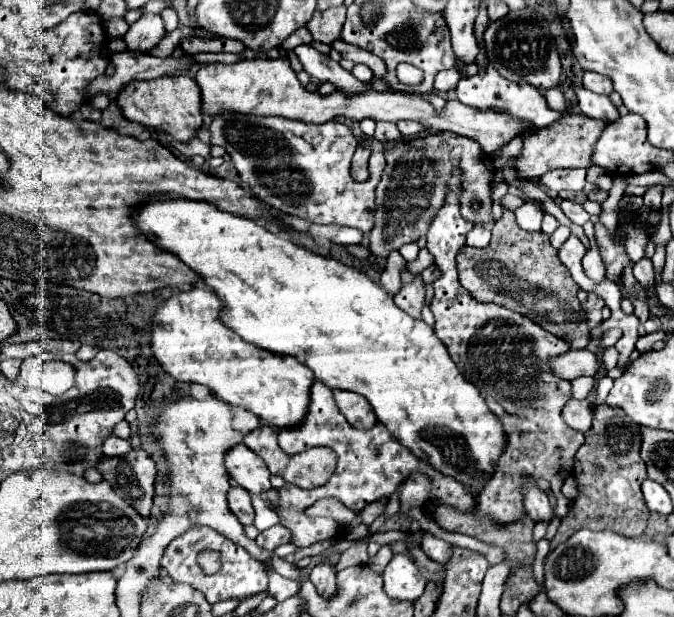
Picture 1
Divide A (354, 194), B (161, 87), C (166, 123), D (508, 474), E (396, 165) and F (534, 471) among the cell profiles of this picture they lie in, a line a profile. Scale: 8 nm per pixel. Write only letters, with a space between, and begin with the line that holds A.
A
B C
D F
E

